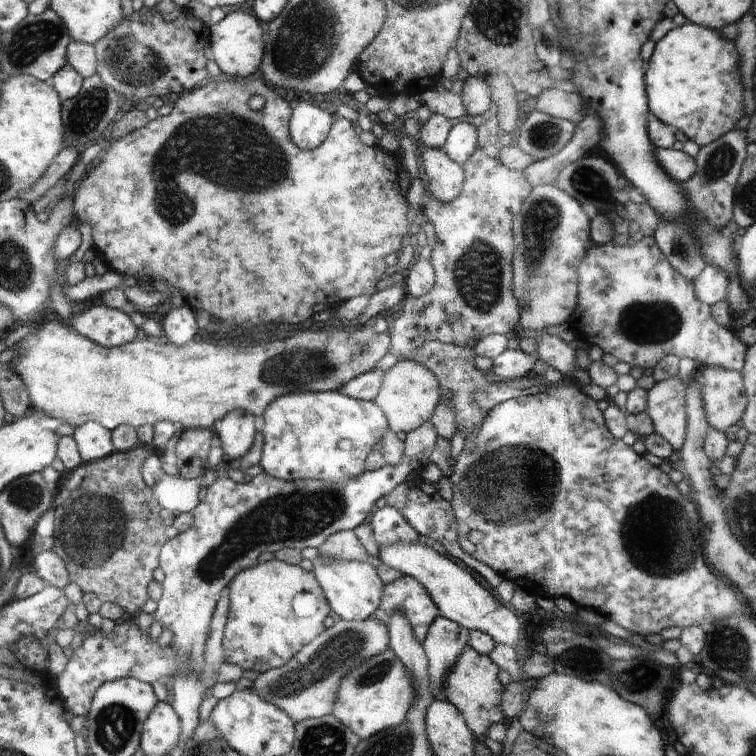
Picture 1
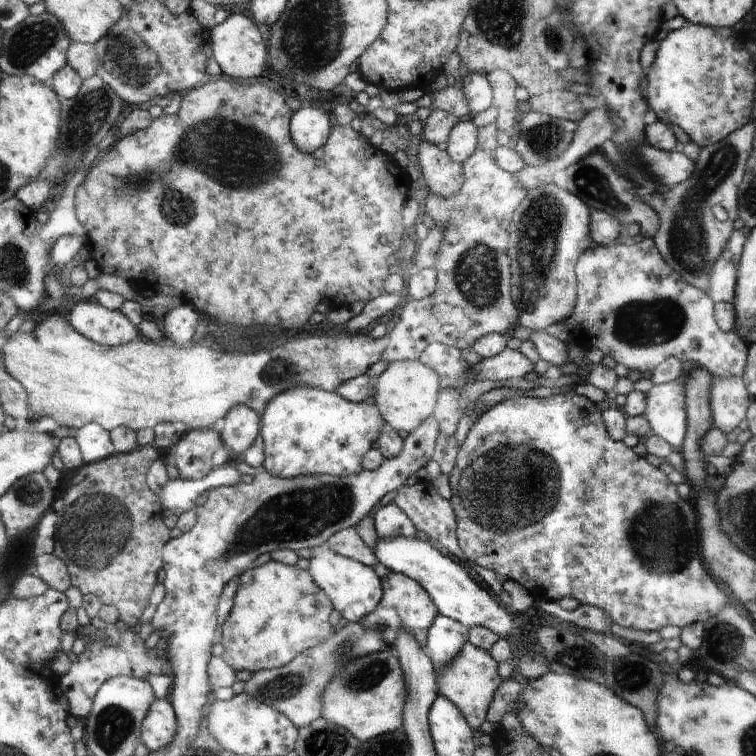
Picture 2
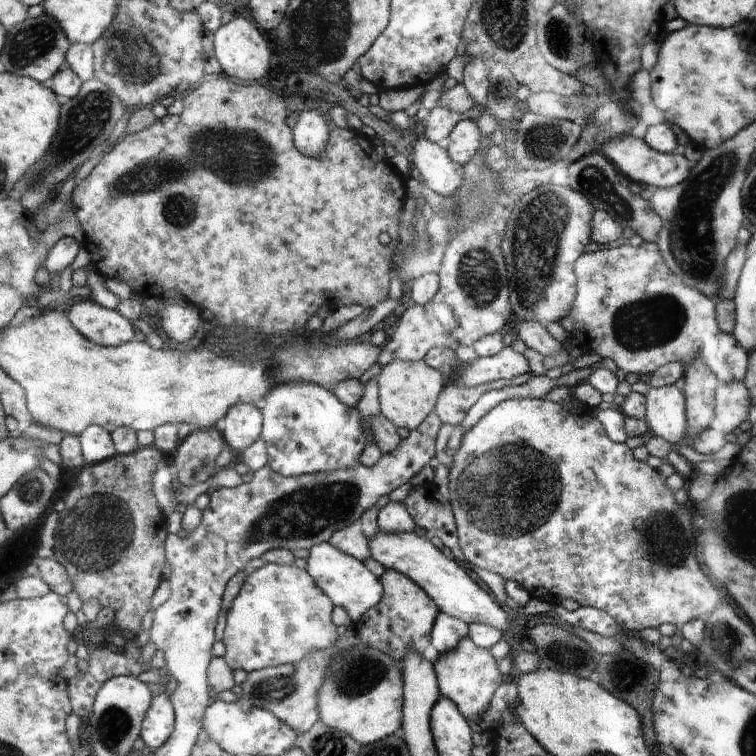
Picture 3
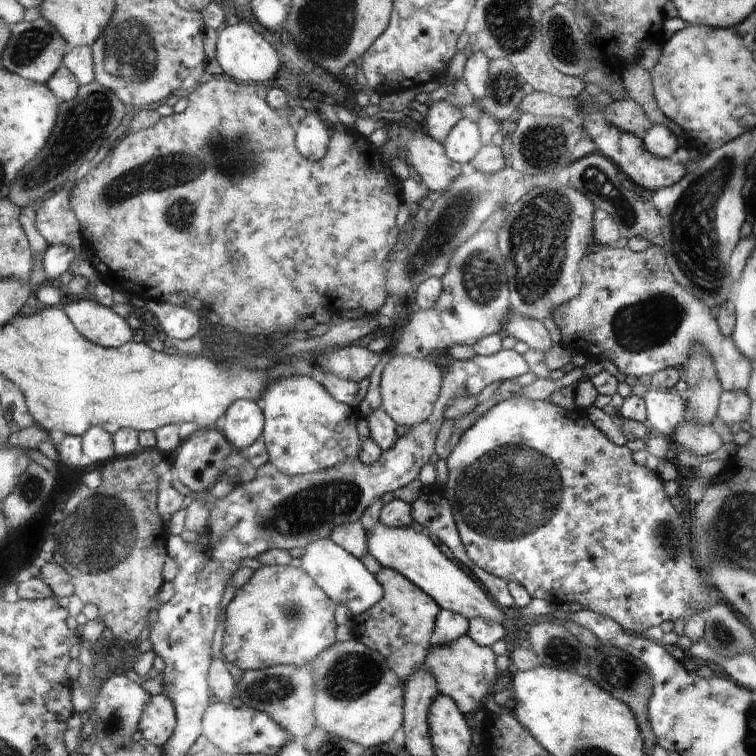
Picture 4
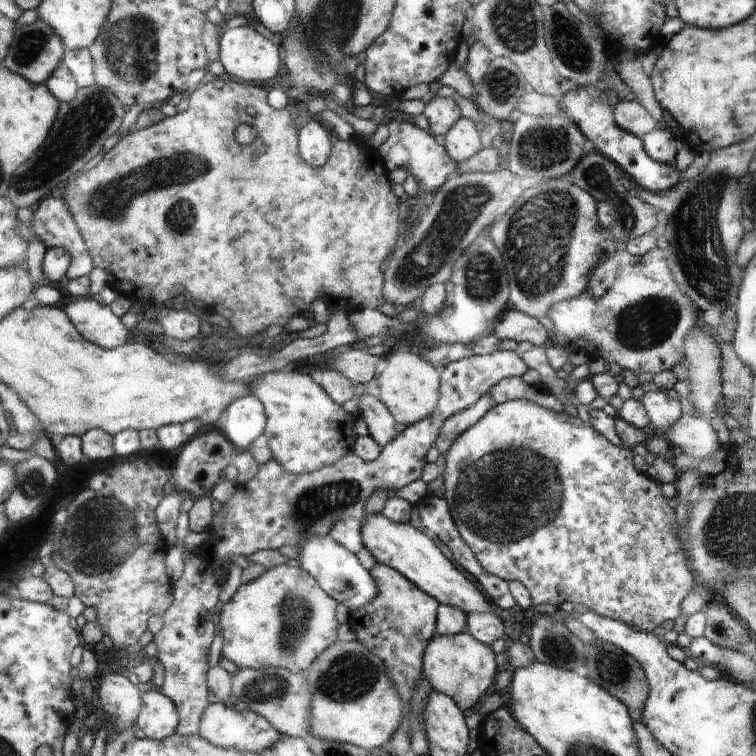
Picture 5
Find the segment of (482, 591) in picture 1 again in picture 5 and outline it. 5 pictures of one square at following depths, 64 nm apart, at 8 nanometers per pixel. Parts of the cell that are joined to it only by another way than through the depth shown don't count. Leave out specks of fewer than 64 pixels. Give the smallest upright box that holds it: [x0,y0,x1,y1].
[361,513,491,616]

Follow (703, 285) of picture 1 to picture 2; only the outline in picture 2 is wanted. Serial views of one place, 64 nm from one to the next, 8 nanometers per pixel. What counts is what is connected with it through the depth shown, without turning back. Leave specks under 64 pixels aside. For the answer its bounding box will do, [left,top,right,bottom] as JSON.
[706,252,737,303]

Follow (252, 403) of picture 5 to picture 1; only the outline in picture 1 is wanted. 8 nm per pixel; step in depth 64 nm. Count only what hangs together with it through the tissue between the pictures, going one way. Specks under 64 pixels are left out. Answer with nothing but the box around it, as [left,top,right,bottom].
[212,411,259,460]

